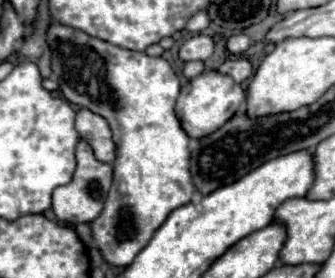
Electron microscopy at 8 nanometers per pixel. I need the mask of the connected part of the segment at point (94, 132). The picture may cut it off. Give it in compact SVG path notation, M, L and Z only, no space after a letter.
M80 110L76 114L76 130L78 130L80 138L92 146L94 156L100 162L106 162L106 164L114 162L116 148L112 142L110 128L102 116L98 116L90 110Z

